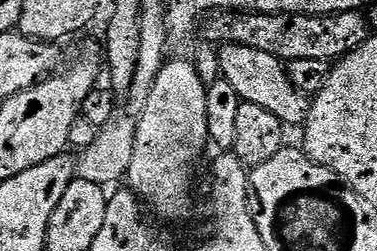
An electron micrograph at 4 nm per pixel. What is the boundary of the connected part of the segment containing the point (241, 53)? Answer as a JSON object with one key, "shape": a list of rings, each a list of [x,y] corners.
{"shape":[[[224,45],[218,49],[218,62],[221,78],[232,85],[241,102],[256,103],[256,107],[272,111],[272,115],[279,117],[286,127],[301,126],[305,122],[306,116],[310,114],[311,98],[292,87],[292,79],[288,79],[286,74],[286,65],[276,55],[256,51],[256,47]]]}

